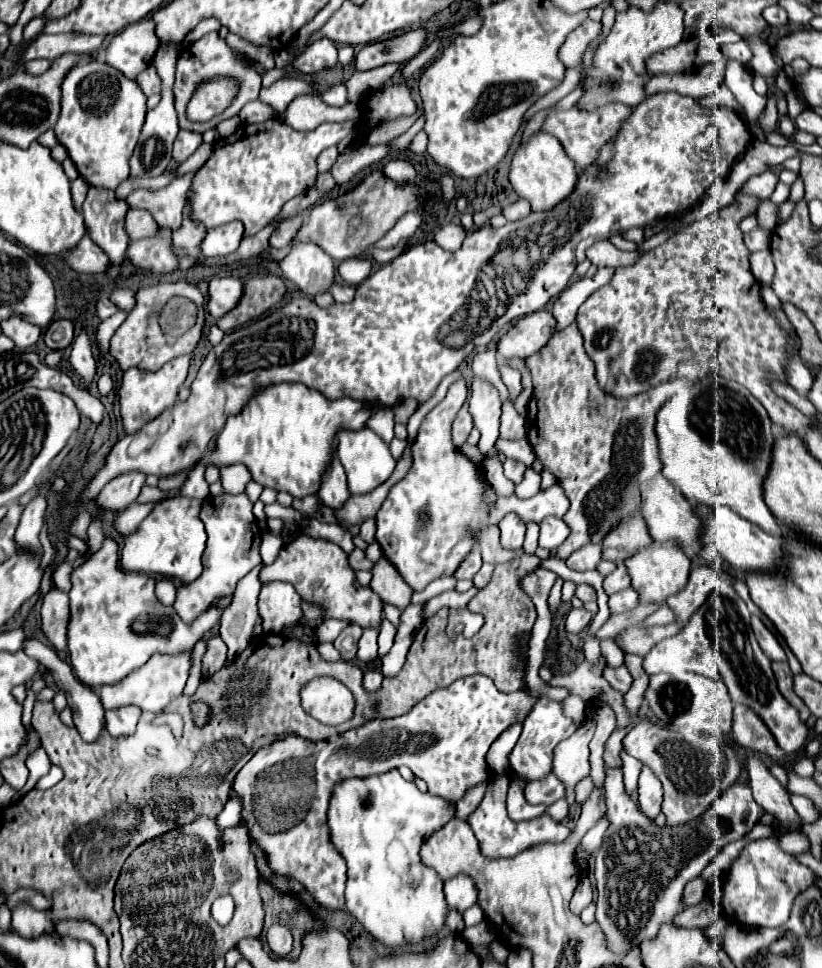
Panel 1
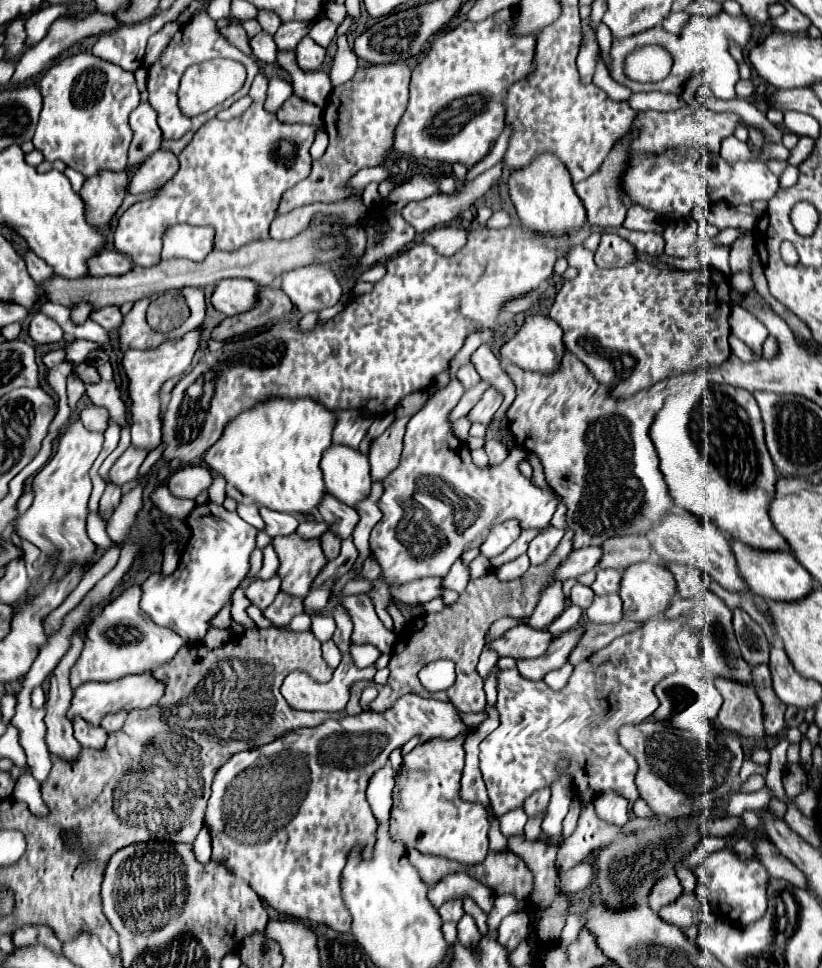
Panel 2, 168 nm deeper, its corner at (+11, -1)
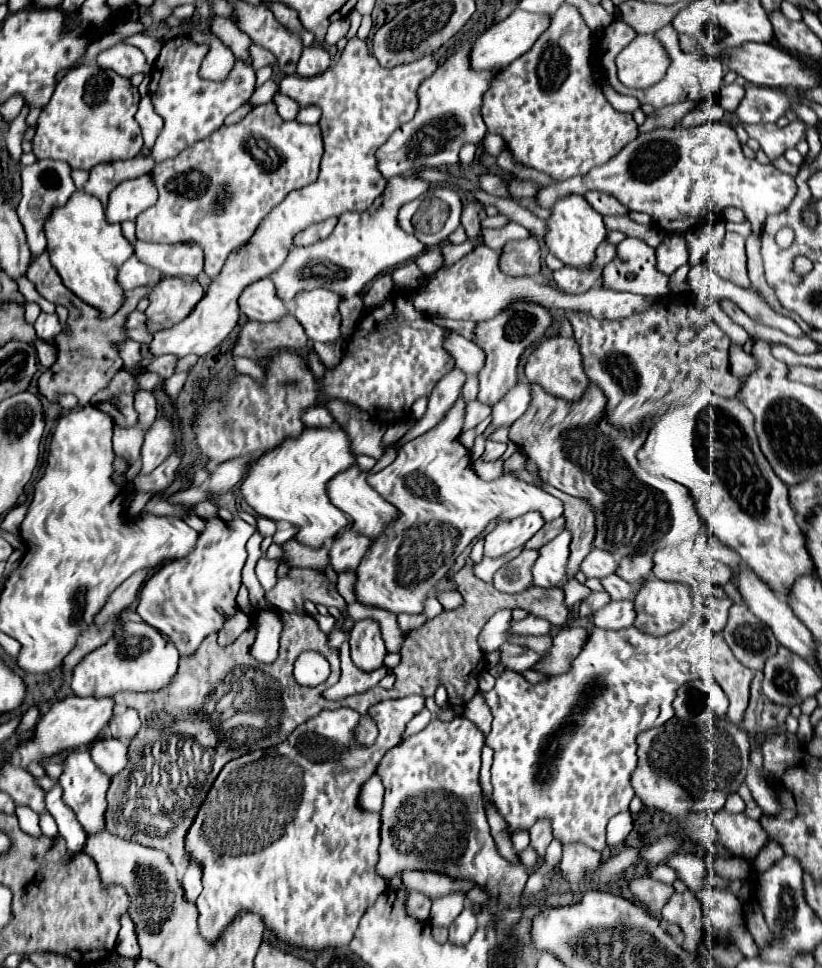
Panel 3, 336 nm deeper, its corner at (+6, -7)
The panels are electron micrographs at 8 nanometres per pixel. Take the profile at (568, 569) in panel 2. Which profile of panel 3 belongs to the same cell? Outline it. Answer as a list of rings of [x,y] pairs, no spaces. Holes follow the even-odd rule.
[[[593,549],[585,561],[581,563],[581,571],[585,573],[585,577],[597,577],[597,579],[603,579],[611,573],[615,573],[617,569],[617,561],[613,559],[613,555],[609,555],[609,551],[597,551]]]

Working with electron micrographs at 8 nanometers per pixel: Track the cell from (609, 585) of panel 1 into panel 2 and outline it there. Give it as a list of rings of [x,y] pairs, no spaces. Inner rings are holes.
[[[598,569],[596,571],[596,581],[592,583],[592,591],[596,595],[608,595],[608,593],[618,593],[622,581],[622,573],[616,569]]]

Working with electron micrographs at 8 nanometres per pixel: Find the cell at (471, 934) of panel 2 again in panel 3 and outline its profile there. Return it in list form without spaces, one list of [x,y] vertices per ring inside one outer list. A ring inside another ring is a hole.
[[[465,907],[449,927],[449,941],[455,945],[465,945],[473,937],[475,929],[477,929],[477,917],[471,907]]]

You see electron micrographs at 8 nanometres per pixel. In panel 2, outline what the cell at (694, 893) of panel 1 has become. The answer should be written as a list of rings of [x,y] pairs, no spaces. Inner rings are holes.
[[[668,873],[668,877],[660,877],[660,881],[656,881],[656,885],[652,887],[652,893],[648,895],[650,909],[658,911],[662,905],[676,901],[680,895],[682,895],[682,887],[678,877],[674,873]]]

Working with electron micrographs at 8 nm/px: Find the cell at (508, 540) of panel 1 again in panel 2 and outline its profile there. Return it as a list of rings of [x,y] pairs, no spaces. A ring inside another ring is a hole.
[[[516,519],[504,521],[500,525],[496,525],[496,529],[492,529],[492,533],[488,535],[488,539],[484,541],[484,545],[480,547],[482,555],[492,559],[498,557],[500,553],[504,553],[516,539],[520,537],[520,523]]]

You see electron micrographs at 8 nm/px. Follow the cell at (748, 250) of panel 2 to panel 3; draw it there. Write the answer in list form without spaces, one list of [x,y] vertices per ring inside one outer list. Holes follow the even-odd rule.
[[[727,233],[721,247],[713,247],[703,263],[727,281],[739,287],[751,287],[747,277],[747,257],[745,257],[745,239],[737,233]]]

